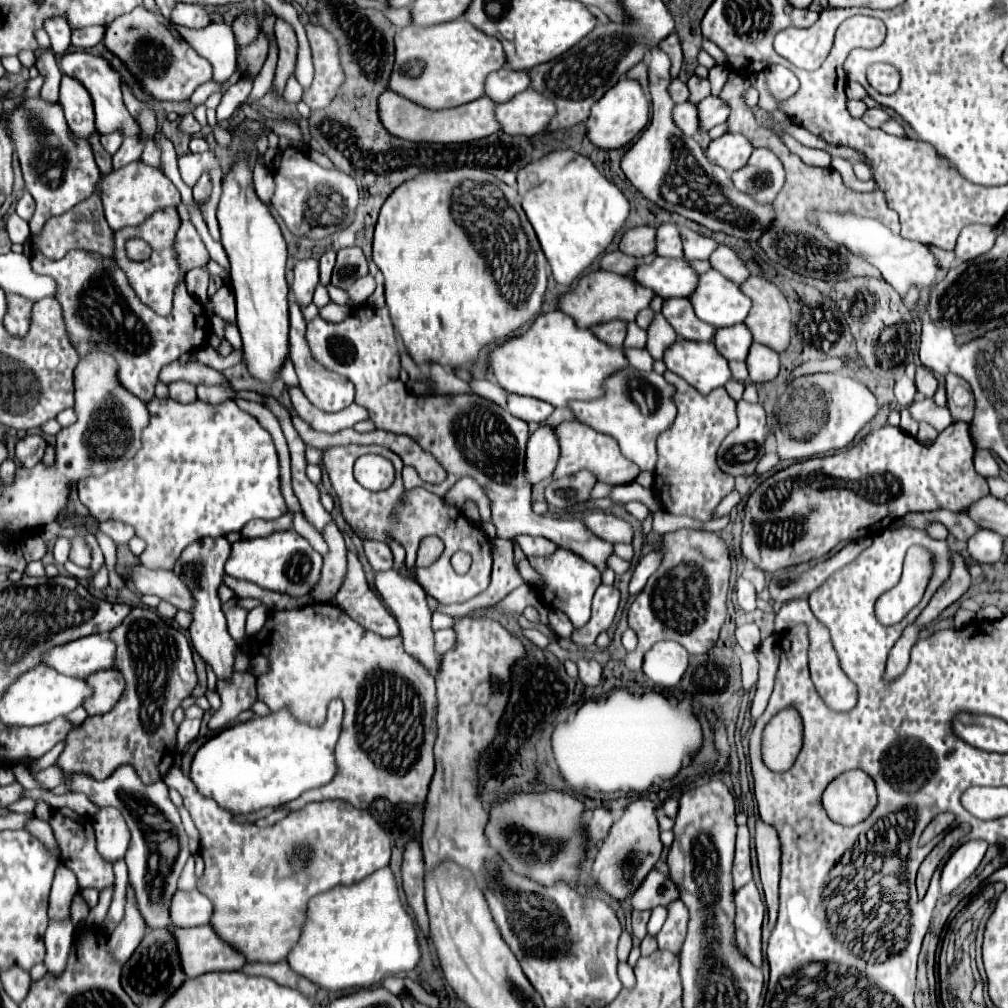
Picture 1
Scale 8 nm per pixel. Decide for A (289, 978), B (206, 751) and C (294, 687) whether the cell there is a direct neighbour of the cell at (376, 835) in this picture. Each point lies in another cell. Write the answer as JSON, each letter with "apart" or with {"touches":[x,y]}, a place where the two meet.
{"A":{"touches":[266,962]},"B":{"touches":[211,798]},"C":{"touches":[329,799]}}

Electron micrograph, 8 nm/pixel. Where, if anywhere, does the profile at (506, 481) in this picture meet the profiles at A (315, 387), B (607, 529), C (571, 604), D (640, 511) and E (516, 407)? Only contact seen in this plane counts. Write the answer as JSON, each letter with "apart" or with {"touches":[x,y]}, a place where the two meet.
{"A":{"touches":[325,365]},"B":{"touches":[592,532]},"C":{"touches":[581,557]},"D":"apart","E":{"touches":[517,417]}}

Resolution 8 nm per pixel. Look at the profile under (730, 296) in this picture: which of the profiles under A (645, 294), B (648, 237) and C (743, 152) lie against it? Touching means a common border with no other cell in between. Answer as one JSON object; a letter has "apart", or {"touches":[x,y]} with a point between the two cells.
{"A":"apart","B":"apart","C":"apart"}

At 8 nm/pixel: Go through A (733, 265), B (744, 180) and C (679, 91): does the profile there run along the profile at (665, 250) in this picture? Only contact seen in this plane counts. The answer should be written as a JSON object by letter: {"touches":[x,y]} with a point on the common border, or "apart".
{"A":"apart","B":"apart","C":"apart"}

